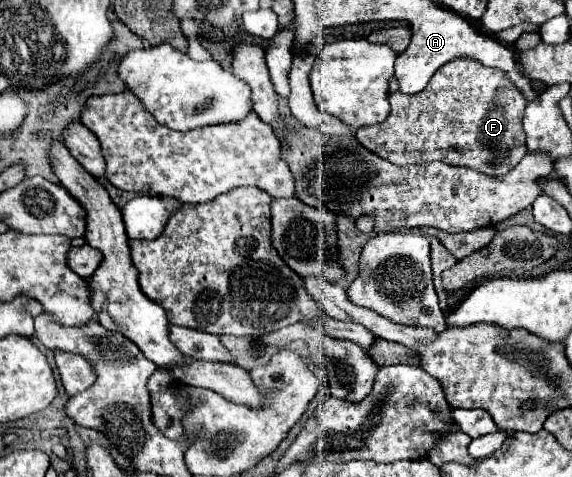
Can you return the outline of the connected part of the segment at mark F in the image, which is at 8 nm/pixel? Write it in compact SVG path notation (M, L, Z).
M452 59L440 67L426 89L418 95L390 93L392 111L384 123L374 127L362 127L356 131L356 139L370 151L378 153L382 159L388 159L394 165L428 165L432 161L442 161L448 165L468 167L486 175L506 175L514 169L520 159L526 155L526 135L522 131L522 115L526 99L522 93L510 85L502 71L492 71L482 67L474 59Z

